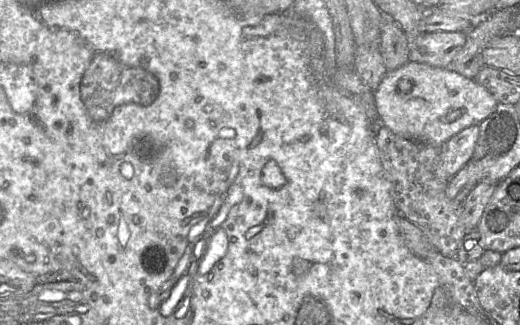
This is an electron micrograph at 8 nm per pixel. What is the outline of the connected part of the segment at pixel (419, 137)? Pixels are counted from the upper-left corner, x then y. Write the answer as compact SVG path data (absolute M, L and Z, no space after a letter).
M411 61L393 71L388 71L374 91L374 100L379 125L385 125L401 137L431 146L441 146L463 129L479 125L495 111L499 104L495 97L475 80L468 79L449 68Z

